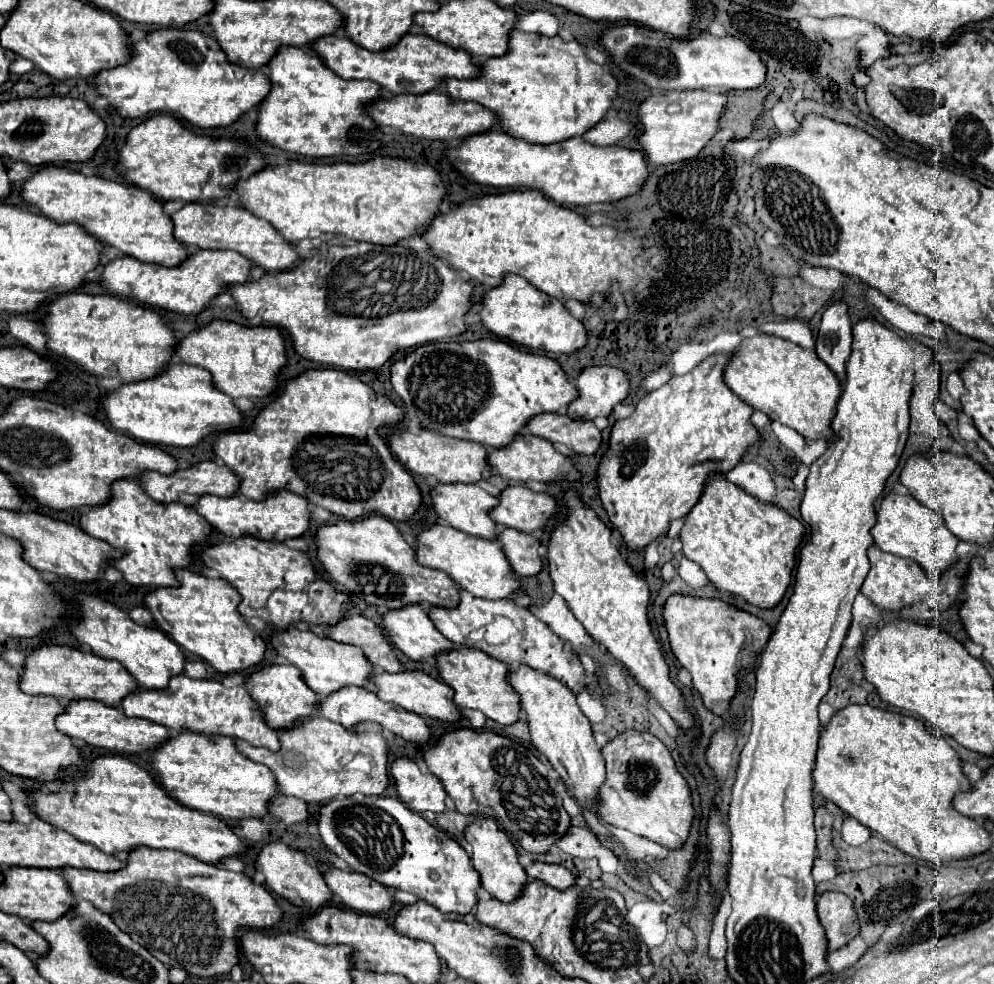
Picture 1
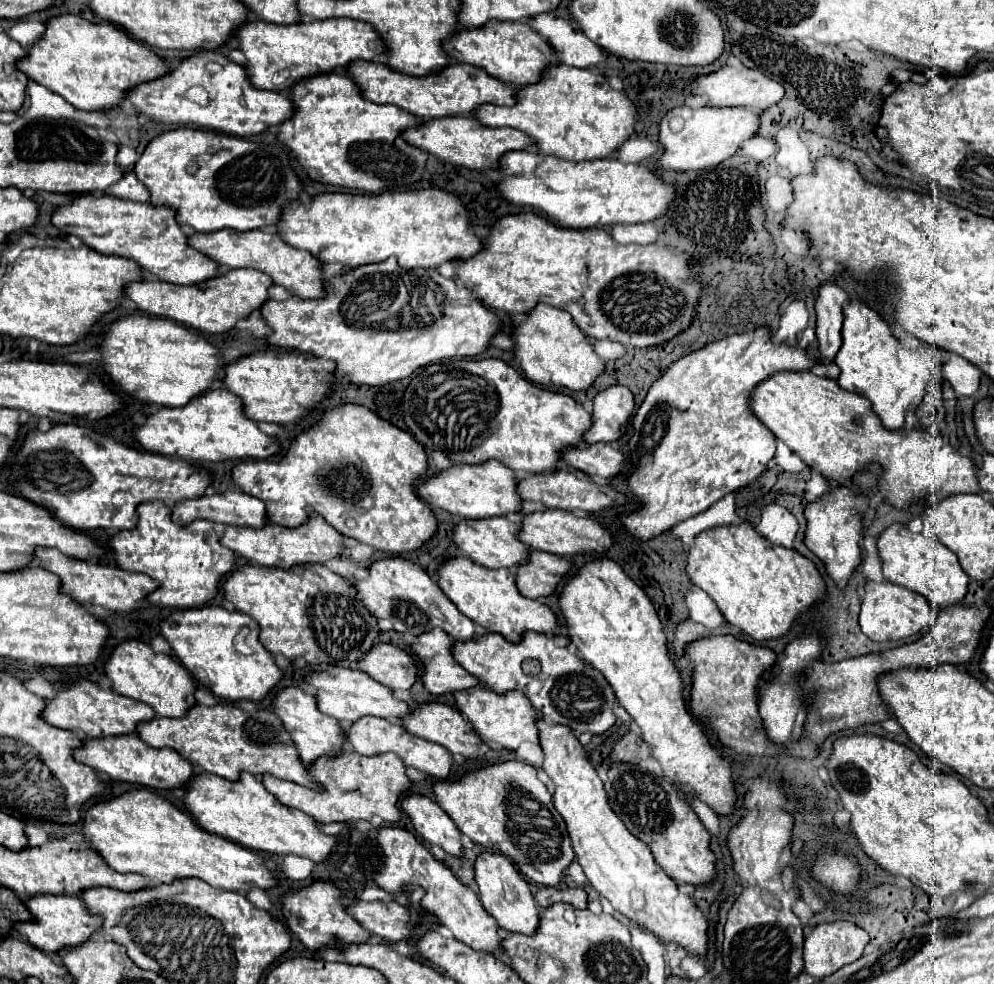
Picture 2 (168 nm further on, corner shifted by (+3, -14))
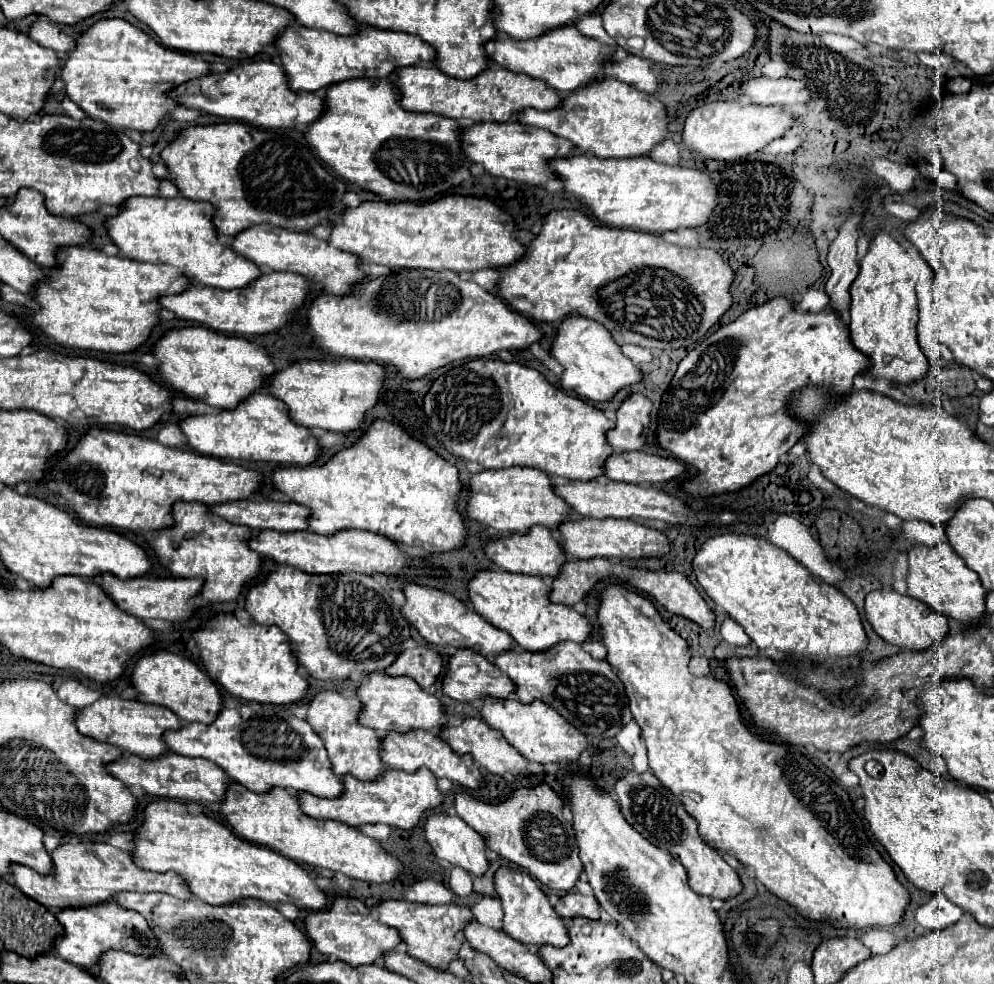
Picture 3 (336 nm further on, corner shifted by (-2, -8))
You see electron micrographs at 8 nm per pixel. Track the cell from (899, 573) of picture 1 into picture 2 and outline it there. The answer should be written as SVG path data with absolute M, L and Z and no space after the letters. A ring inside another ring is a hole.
M866 582L866 596L862 600L860 612L860 628L862 632L874 642L888 642L888 640L902 640L908 636L918 634L920 630L932 626L936 620L936 610L916 592L904 590L892 582Z

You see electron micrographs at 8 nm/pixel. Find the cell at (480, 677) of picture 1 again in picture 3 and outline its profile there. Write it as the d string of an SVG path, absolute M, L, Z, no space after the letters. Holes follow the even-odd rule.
M483 696L483 698L479 698L479 702L481 702L483 720L491 728L501 730L505 740L513 748L517 748L527 760L533 760L539 764L555 762L555 760L577 762L577 758L583 750L595 752L595 746L589 744L589 740L577 728L567 724L567 720L563 720L563 716L559 716L559 712L555 712L549 704L543 704L541 700L523 704L513 698L499 700L499 698L491 698L491 696Z

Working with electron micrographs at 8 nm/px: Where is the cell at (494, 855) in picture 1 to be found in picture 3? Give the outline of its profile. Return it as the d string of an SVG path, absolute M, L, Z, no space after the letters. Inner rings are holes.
M501 866L495 872L495 892L497 898L503 904L503 930L523 942L523 944L531 944L531 946L541 946L541 944L553 944L553 946L567 946L569 944L569 934L567 934L567 926L563 922L563 918L559 918L559 914L553 910L553 906L547 900L547 894L537 886L537 882L521 868L513 868L513 866Z

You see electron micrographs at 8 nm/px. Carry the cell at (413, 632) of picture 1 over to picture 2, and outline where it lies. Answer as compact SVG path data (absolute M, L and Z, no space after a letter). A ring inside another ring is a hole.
M434 628L428 634L416 636L416 640L418 642L412 646L412 652L418 656L416 660L426 668L422 674L422 682L428 692L442 696L480 684L476 676L466 672L454 660L454 638L450 638L444 630Z

